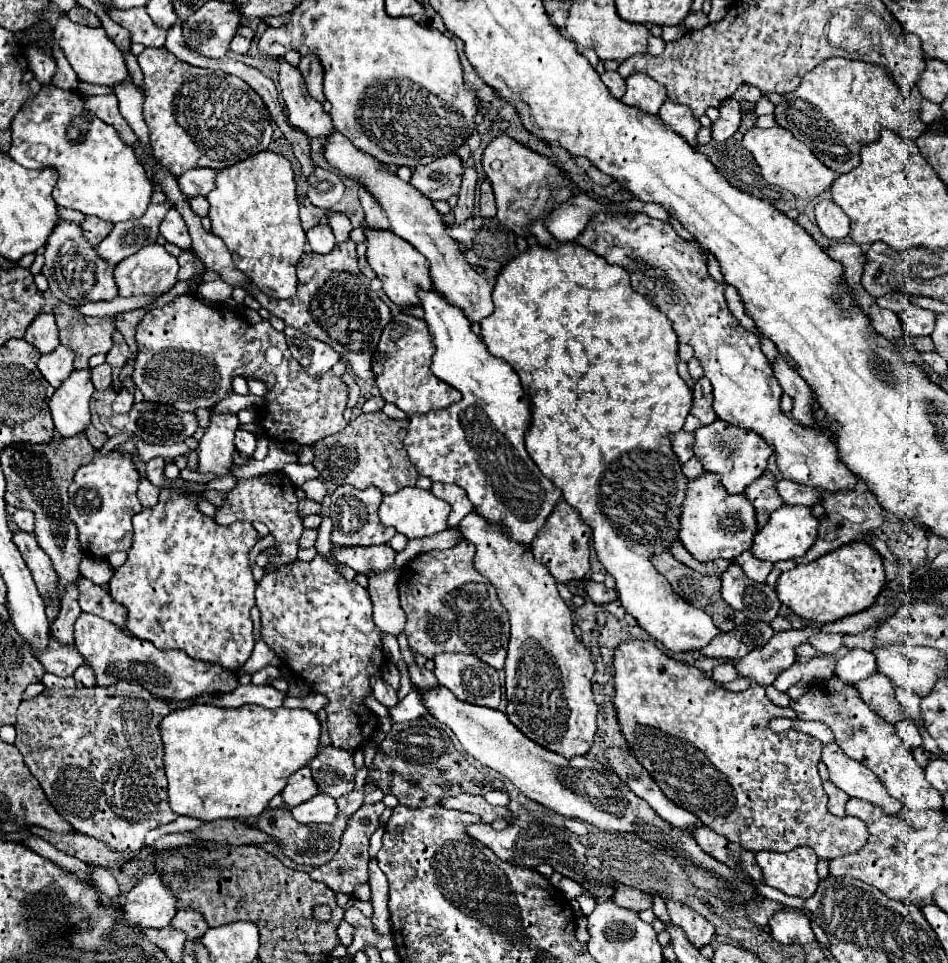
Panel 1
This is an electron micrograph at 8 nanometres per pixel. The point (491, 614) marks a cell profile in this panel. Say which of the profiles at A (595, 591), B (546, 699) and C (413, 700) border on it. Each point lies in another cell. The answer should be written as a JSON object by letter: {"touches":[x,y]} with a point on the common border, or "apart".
{"A":"apart","B":{"touches":[496,594]},"C":"apart"}

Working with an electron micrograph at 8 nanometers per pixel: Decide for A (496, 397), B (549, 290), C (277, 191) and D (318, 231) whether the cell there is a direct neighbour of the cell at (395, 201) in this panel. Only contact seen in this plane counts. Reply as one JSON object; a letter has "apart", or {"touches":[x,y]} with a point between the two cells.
{"A":{"touches":[452,303]},"B":{"touches":[493,304]},"C":"apart","D":"apart"}

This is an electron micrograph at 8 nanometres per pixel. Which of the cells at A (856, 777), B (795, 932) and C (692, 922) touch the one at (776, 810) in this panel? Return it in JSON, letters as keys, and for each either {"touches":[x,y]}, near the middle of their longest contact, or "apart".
{"A":{"touches":[821,752]},"B":"apart","C":"apart"}

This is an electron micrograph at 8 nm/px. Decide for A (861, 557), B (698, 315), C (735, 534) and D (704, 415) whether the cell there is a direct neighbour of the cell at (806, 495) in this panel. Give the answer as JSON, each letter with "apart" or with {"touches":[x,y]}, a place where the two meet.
{"A":"apart","B":{"touches":[799,483]},"C":"apart","D":"apart"}

